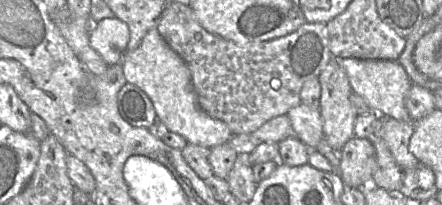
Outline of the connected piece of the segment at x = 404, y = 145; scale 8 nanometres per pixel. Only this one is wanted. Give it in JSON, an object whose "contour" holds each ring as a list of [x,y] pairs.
{"contour":[[[380,117],[380,136],[386,142],[390,153],[402,170],[411,169],[421,164],[409,150],[413,132],[414,122]]]}

